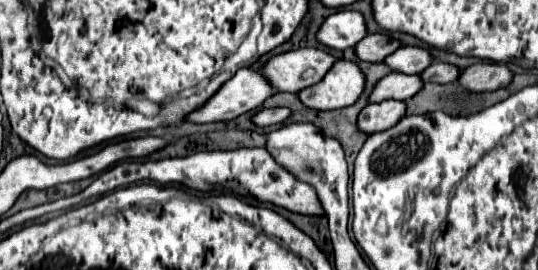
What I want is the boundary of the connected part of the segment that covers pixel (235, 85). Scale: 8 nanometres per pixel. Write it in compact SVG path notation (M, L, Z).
M251 68L239 70L231 80L227 80L221 90L201 108L187 116L191 122L217 122L217 120L235 120L237 116L259 110L267 98L271 98L277 90L269 84L269 80Z

